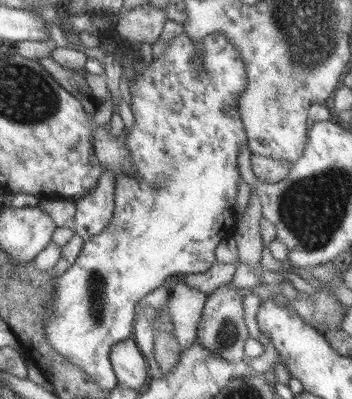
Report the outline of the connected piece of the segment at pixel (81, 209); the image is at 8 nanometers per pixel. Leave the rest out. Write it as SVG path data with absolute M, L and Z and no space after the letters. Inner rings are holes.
M102 171L96 187L76 201L72 233L82 241L88 241L108 227L114 215L114 185L114 175L110 171Z

